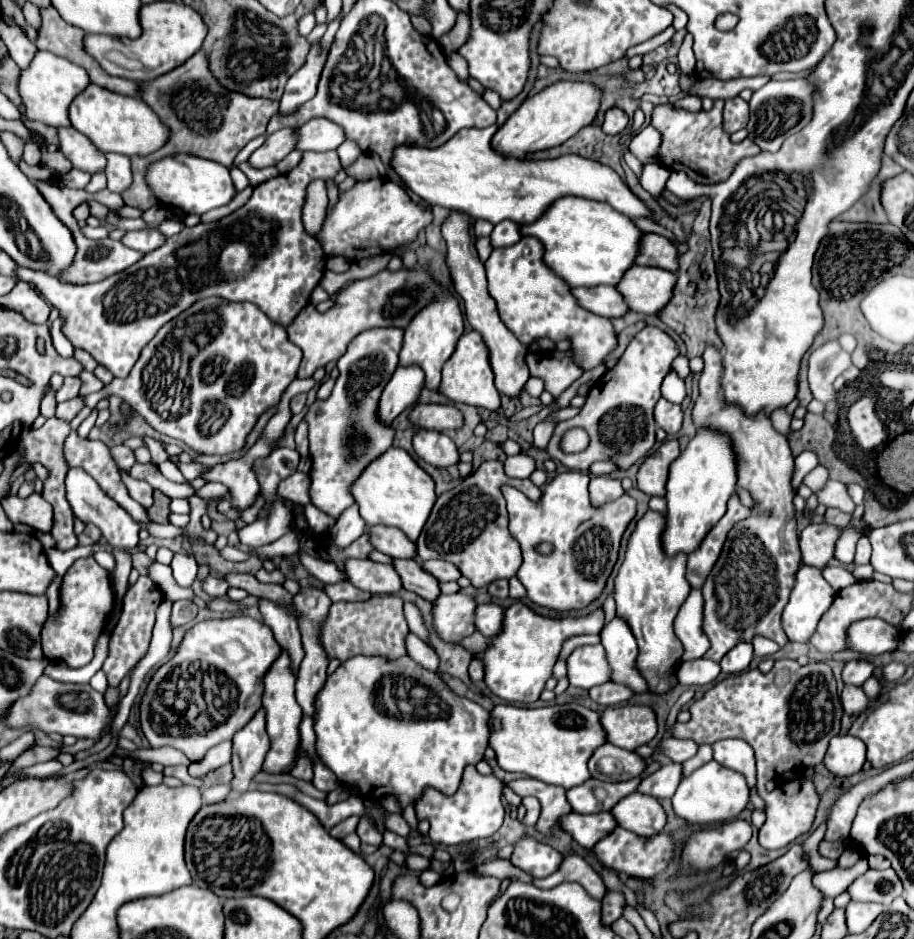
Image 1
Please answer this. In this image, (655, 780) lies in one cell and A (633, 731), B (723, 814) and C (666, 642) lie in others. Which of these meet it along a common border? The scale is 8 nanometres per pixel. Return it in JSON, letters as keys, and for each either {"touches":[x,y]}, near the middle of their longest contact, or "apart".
{"A":"apart","B":{"touches":[676,788]},"C":"apart"}

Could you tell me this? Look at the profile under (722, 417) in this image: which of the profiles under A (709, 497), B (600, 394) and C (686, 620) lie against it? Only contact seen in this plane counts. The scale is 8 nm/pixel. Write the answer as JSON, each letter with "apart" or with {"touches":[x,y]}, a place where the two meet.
{"A":{"touches":[731,444]},"B":"apart","C":{"touches":[702,624]}}

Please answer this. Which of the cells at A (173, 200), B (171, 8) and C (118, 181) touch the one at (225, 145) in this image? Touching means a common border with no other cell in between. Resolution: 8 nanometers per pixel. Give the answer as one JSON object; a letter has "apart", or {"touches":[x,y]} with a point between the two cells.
{"A":{"touches":[176,154]},"B":{"touches":[172,68]},"C":{"touches":[132,177]}}

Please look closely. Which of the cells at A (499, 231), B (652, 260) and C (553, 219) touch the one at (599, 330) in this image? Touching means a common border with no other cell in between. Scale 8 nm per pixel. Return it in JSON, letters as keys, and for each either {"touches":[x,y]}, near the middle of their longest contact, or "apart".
{"A":{"touches":[508,244]},"B":"apart","C":{"touches":[546,262]}}

